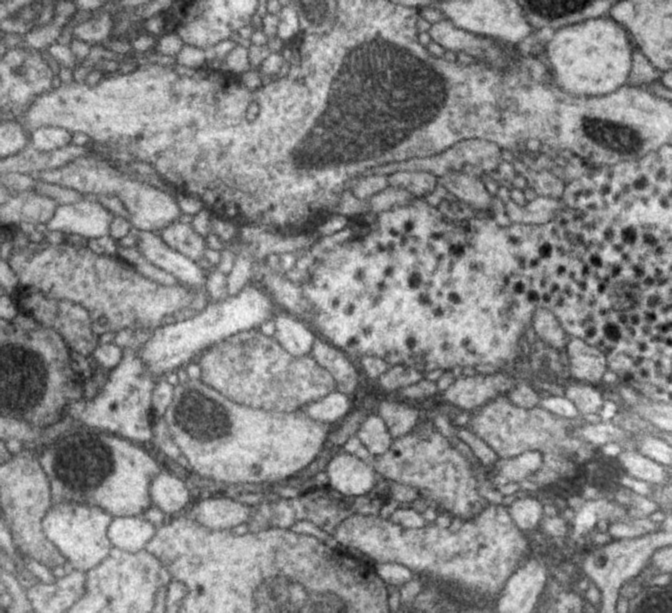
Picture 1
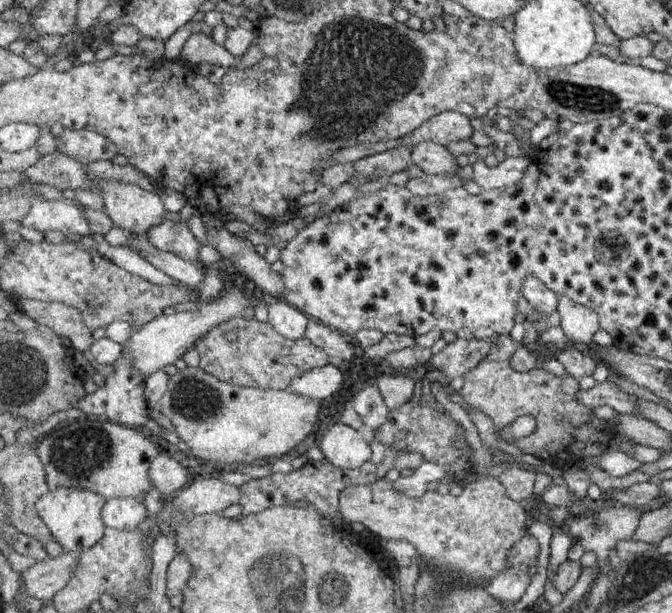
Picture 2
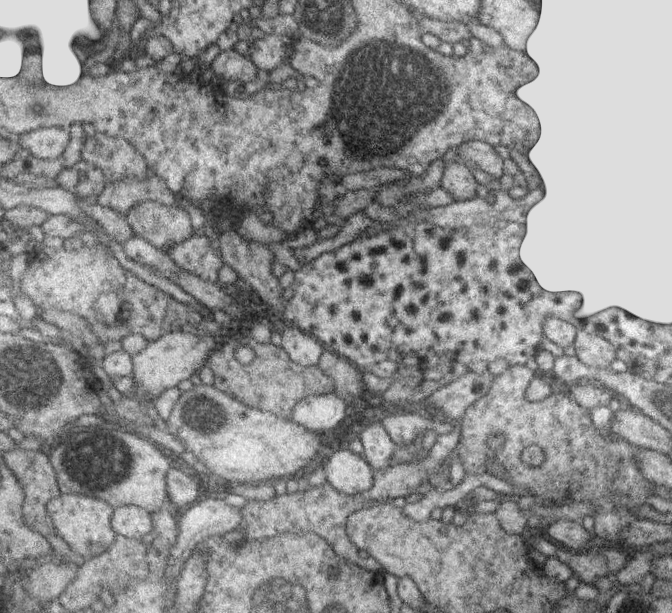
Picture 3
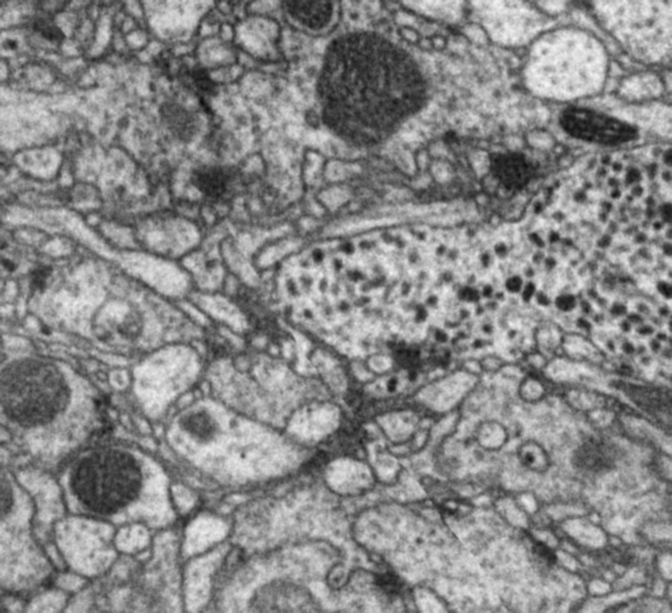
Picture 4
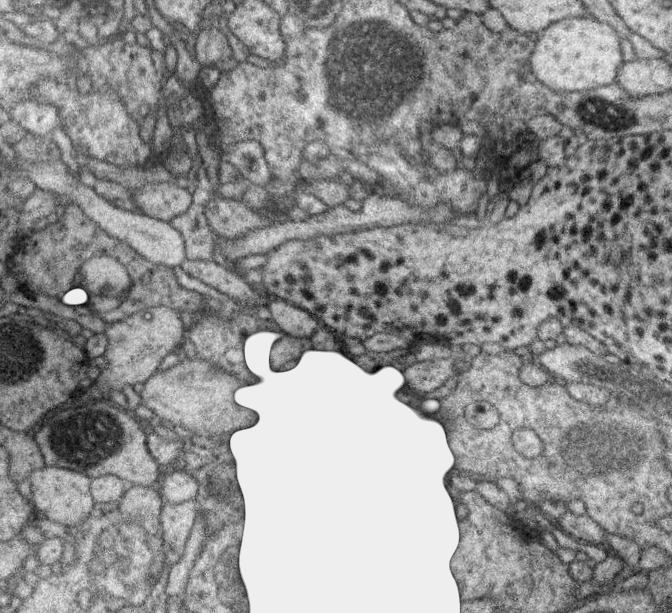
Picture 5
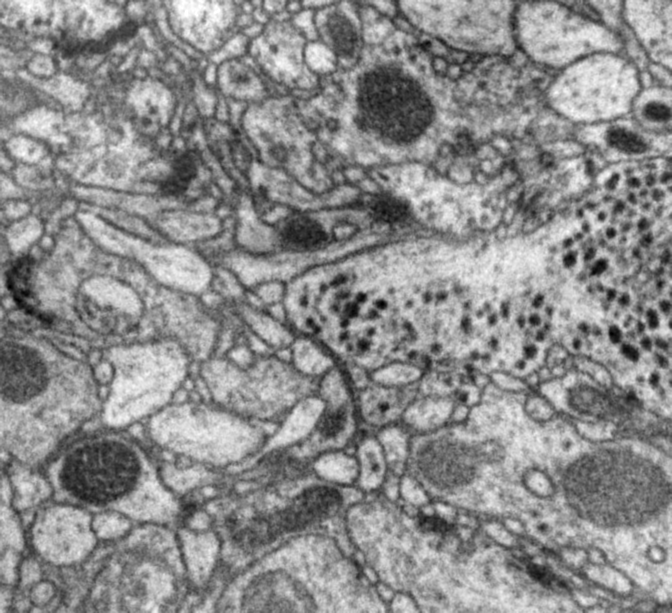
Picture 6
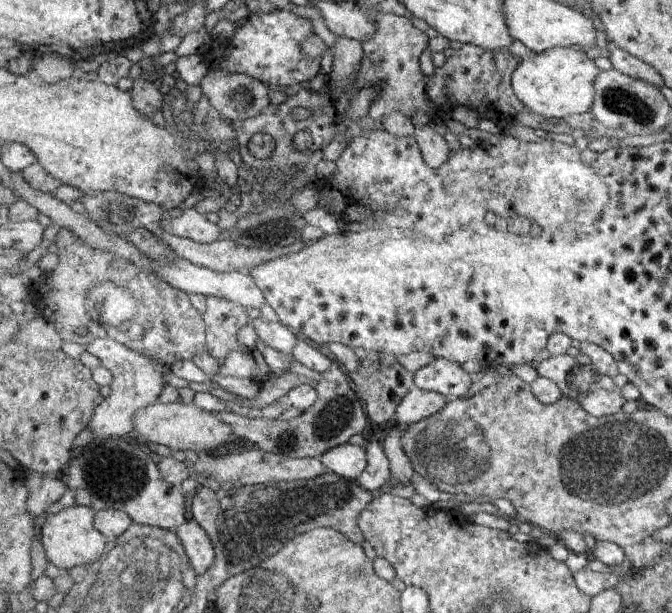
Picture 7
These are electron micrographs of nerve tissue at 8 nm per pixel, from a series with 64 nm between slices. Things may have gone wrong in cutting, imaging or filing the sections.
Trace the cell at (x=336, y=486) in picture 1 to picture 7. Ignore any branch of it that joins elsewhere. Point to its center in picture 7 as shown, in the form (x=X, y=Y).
(x=349, y=461)

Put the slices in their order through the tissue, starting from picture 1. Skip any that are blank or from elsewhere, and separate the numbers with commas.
1, 2, 3, 4, 5, 6, 7

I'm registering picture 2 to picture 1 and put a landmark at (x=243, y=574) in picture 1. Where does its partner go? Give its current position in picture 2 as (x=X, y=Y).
(x=242, y=552)

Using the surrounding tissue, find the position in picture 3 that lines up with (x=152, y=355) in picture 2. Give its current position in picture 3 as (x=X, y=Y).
(x=166, y=368)

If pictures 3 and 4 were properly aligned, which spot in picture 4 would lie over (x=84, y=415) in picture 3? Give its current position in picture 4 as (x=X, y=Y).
(x=90, y=430)

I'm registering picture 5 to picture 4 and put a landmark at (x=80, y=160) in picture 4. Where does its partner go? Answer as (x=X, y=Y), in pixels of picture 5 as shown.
(x=78, y=115)

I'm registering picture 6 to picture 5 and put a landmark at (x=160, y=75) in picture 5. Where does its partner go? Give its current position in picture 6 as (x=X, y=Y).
(x=176, y=105)

